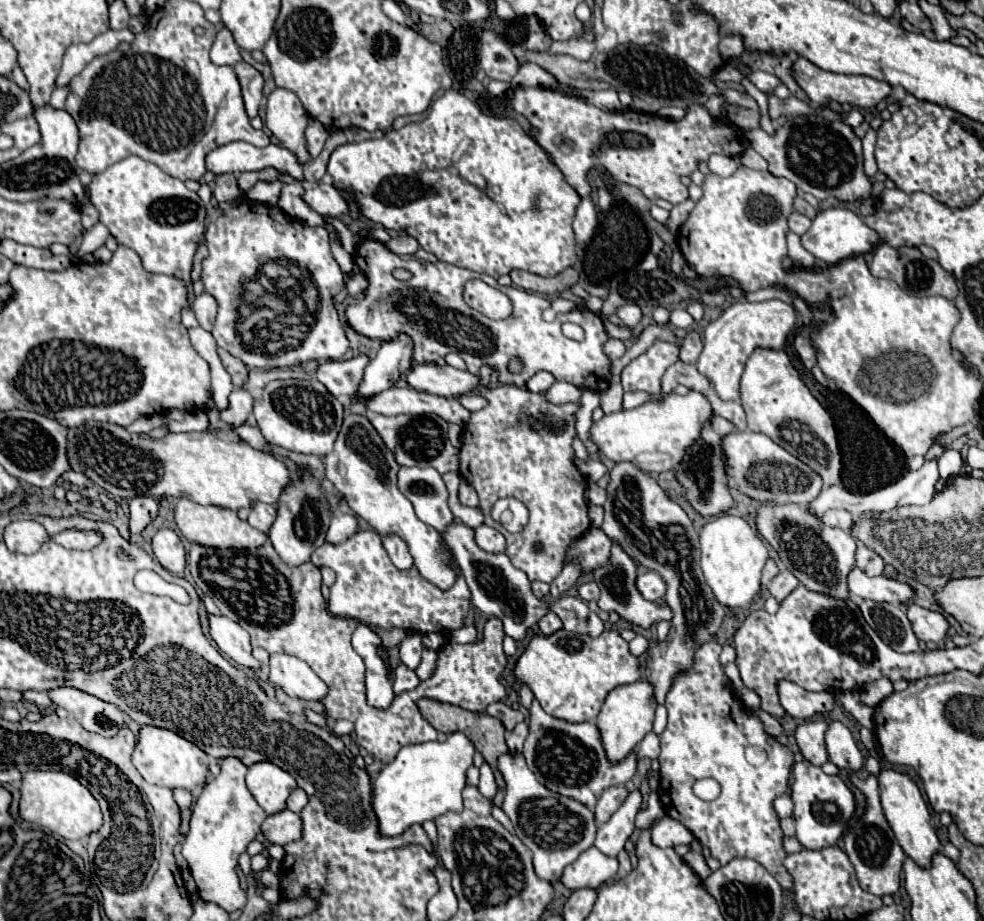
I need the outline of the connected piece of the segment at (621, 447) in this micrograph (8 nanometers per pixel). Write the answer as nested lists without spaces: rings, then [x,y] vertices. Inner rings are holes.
[[[691,390],[689,394],[679,396],[679,394],[671,392],[663,402],[645,402],[639,408],[619,410],[619,412],[603,416],[601,420],[593,422],[589,434],[591,434],[593,444],[597,446],[599,456],[609,458],[611,462],[631,462],[639,470],[649,472],[649,474],[651,472],[665,472],[665,470],[671,470],[671,468],[675,468],[679,464],[685,450],[699,438],[701,428],[707,426],[709,416],[711,416],[711,404],[705,400],[703,394]]]

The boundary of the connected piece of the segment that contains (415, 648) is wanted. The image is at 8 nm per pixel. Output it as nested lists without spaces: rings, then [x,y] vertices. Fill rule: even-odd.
[[[407,632],[407,638],[401,642],[401,660],[407,668],[415,670],[421,662],[421,652],[423,652],[423,644],[421,644],[421,634],[419,632]]]

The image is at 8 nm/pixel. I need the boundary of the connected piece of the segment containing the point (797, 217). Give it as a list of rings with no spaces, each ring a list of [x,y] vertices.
[[[793,212],[793,214],[789,216],[789,230],[795,232],[797,236],[803,236],[809,228],[811,228],[811,220],[809,220],[807,216],[803,216],[803,214],[799,214],[799,212]]]

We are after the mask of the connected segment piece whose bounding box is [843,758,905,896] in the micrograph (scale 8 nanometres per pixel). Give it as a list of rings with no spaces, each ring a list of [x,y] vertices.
[[[867,758],[867,770],[871,776],[859,784],[859,790],[867,796],[867,812],[855,820],[847,834],[843,836],[845,842],[845,852],[857,872],[857,880],[865,892],[871,892],[875,896],[885,896],[885,894],[895,894],[901,884],[901,864],[905,860],[905,852],[899,848],[893,830],[889,828],[881,804],[879,804],[879,786],[875,774],[879,772],[879,760],[877,758]]]

